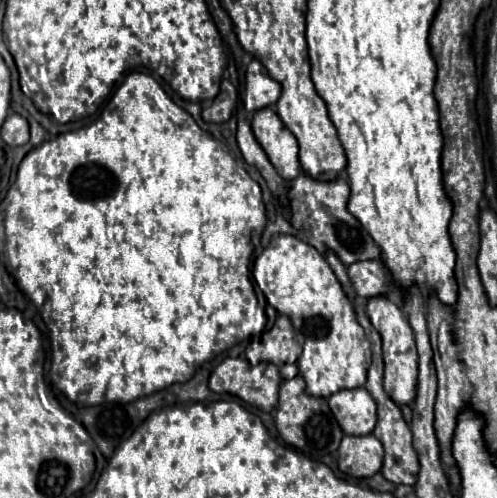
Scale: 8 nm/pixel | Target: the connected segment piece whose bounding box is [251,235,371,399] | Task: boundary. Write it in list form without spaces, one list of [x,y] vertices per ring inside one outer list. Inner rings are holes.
[[[277,235],[271,239],[269,247],[254,260],[251,273],[271,307],[291,319],[297,339],[303,343],[303,353],[297,361],[297,367],[307,383],[307,393],[313,397],[327,399],[341,389],[363,387],[367,379],[367,369],[371,365],[371,347],[363,327],[357,321],[357,313],[351,299],[343,291],[337,275],[333,273],[325,257],[313,245],[293,235]]]

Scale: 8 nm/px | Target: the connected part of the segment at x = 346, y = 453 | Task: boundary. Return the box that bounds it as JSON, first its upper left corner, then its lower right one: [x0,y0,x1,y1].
[339,435,383,477]

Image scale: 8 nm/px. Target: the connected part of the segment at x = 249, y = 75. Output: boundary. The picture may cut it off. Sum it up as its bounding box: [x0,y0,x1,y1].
[243,59,281,113]

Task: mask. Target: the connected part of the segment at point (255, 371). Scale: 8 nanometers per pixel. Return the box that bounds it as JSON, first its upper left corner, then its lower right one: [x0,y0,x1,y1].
[209,357,281,411]

